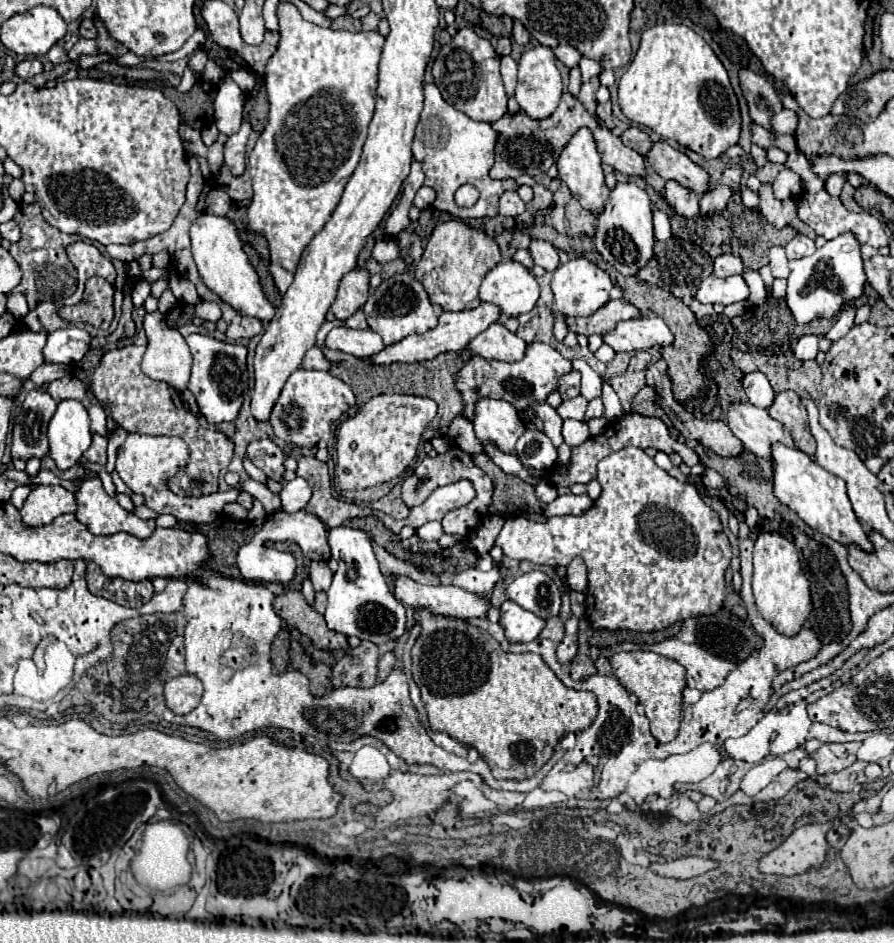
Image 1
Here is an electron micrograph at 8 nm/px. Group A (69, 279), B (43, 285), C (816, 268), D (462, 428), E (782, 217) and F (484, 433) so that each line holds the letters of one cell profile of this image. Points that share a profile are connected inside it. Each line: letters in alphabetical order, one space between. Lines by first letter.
A B
C
D
E
F

